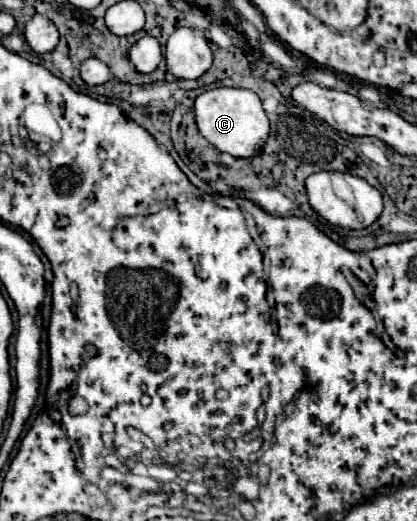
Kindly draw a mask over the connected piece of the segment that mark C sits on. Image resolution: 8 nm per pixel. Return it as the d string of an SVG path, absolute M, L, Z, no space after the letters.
M216 87L200 93L194 101L194 115L200 133L224 153L232 157L252 157L264 147L264 139L268 137L268 117L262 109L258 95L250 89L238 87Z

